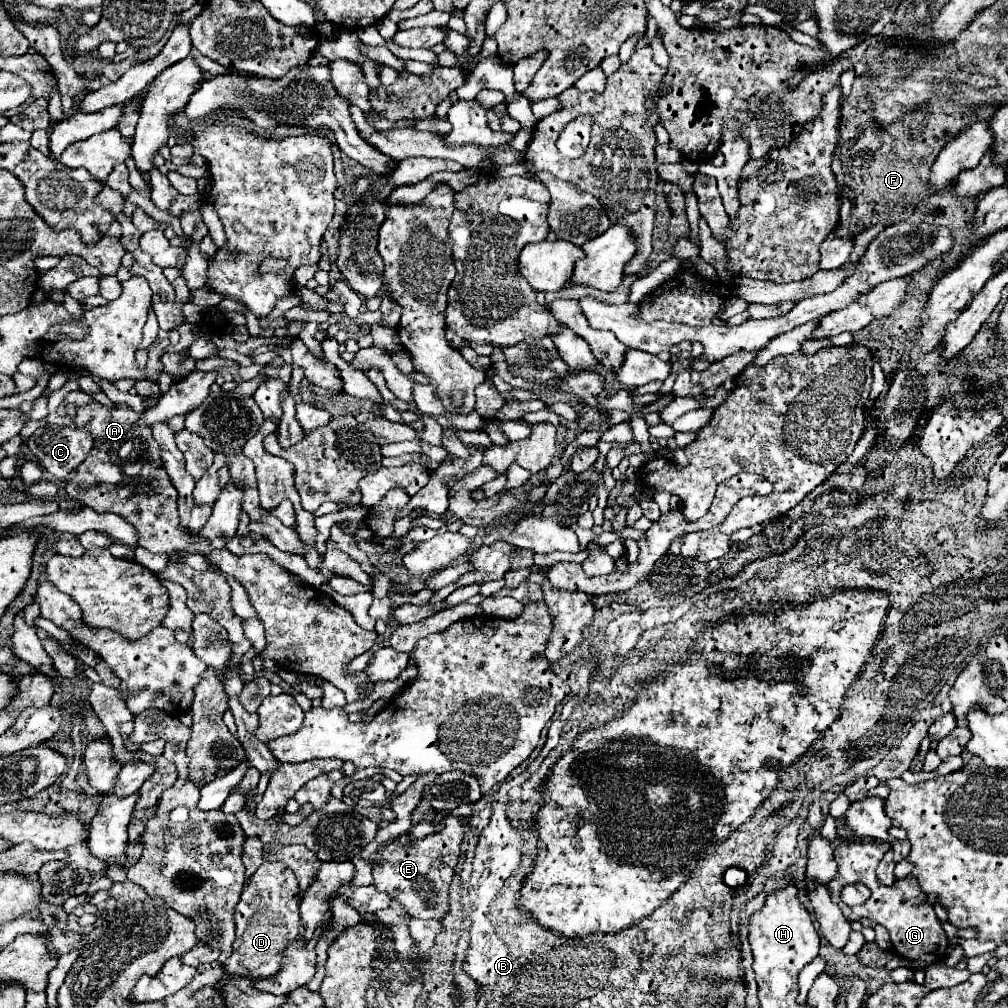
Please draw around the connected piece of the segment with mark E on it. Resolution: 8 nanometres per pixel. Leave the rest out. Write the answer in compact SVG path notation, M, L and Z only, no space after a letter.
M447 816L441 832L415 840L413 846L407 846L411 842L407 836L393 838L385 848L379 850L379 860L373 866L375 888L397 898L415 918L441 920L449 910L449 884L453 880L453 868L459 860L461 840L467 830L469 824L465 824L461 818Z

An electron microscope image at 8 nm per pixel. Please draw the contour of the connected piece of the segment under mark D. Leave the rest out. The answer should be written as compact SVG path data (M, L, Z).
M263 862L261 868L251 876L245 886L239 904L235 906L235 924L237 924L237 940L235 952L223 964L223 972L229 978L269 978L281 968L283 950L293 940L297 940L301 932L299 920L299 904L301 892L297 886L297 878L293 872L279 862Z

